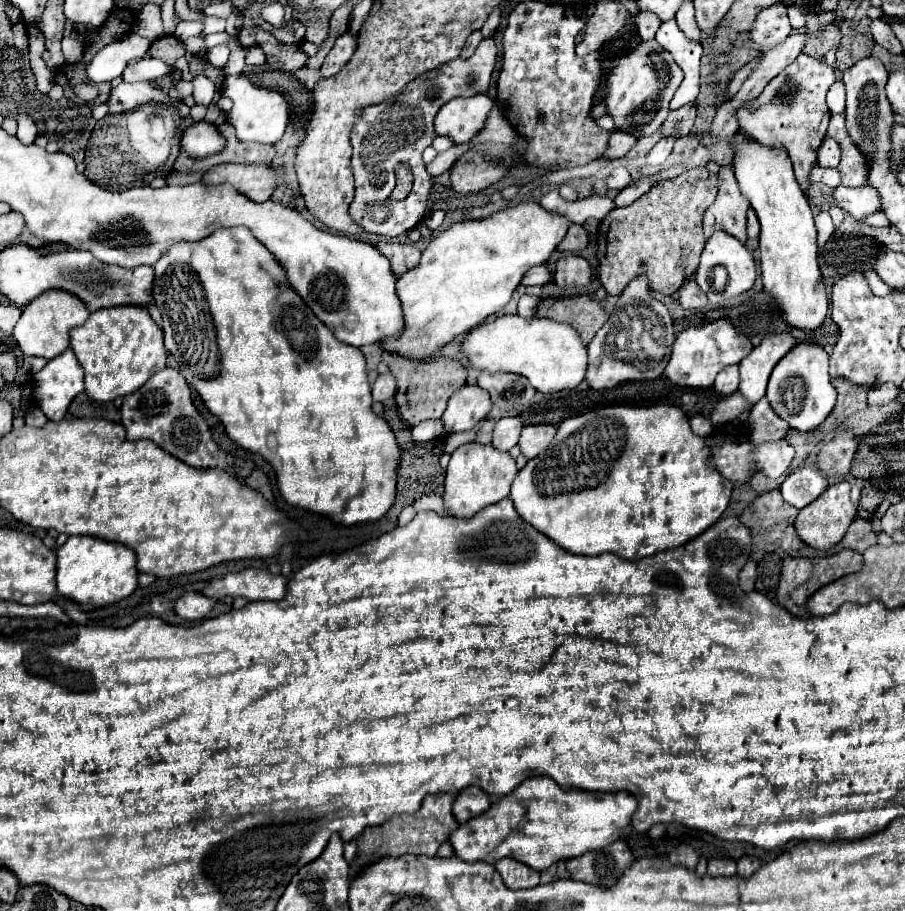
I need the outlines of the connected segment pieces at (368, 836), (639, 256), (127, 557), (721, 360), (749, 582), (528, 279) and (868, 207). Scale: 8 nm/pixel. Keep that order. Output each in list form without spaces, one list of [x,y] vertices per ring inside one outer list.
[[[429,795],[425,797],[421,809],[413,815],[405,815],[405,817],[391,817],[389,821],[381,823],[381,825],[373,825],[367,827],[359,837],[357,837],[357,847],[359,847],[359,865],[369,865],[373,863],[373,859],[379,859],[383,855],[391,855],[391,857],[399,857],[405,853],[413,853],[413,855],[427,855],[427,857],[435,857],[437,847],[449,839],[449,835],[459,827],[457,819],[451,813],[455,795]]]
[[[695,167],[675,179],[655,183],[629,207],[615,207],[603,221],[607,247],[599,259],[599,279],[607,293],[619,295],[635,275],[645,273],[653,291],[673,295],[681,283],[697,271],[705,245],[701,219],[705,209],[715,201],[715,195],[717,175],[705,167]]]
[[[77,535],[69,537],[65,545],[57,547],[57,593],[81,605],[111,605],[129,597],[137,589],[135,553],[125,545],[109,543],[97,537]]]
[[[717,319],[707,325],[687,327],[675,339],[671,359],[665,367],[665,375],[671,383],[681,387],[711,387],[715,381],[715,375],[723,367],[739,363],[745,355],[751,353],[751,349],[753,345],[749,337],[739,333],[729,319]]]
[[[749,561],[749,563],[743,567],[741,575],[739,575],[739,585],[741,585],[741,589],[743,589],[743,591],[753,591],[753,589],[755,589],[755,579],[757,579],[757,565],[755,565],[755,561]]]
[[[539,265],[539,267],[531,267],[525,275],[523,275],[523,279],[521,279],[521,285],[545,285],[545,283],[549,283],[551,281],[551,273],[549,273],[549,269],[545,267],[545,265]]]
[[[839,185],[833,189],[833,201],[837,207],[845,209],[853,217],[861,219],[873,211],[879,211],[879,193],[869,187],[845,187]]]

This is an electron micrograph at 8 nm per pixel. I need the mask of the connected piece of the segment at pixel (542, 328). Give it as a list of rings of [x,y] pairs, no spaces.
[[[497,315],[493,321],[487,321],[465,335],[461,353],[473,369],[519,373],[541,393],[577,387],[585,379],[587,367],[587,347],[581,343],[575,329],[547,317],[525,319],[519,315]]]

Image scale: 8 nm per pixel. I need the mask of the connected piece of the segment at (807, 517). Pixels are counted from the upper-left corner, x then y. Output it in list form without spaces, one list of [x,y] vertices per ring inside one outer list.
[[[847,481],[829,485],[825,489],[825,493],[821,493],[821,497],[817,497],[803,511],[799,511],[799,515],[795,519],[797,535],[815,549],[831,549],[833,545],[837,545],[843,539],[843,535],[847,533],[851,521],[857,517],[857,507],[851,501],[849,493],[851,493],[851,485]]]

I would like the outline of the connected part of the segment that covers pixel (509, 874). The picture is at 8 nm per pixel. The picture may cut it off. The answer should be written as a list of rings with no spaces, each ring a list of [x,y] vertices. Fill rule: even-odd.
[[[503,857],[495,863],[495,869],[499,871],[503,883],[509,885],[509,889],[529,889],[539,885],[539,873],[517,859]]]

